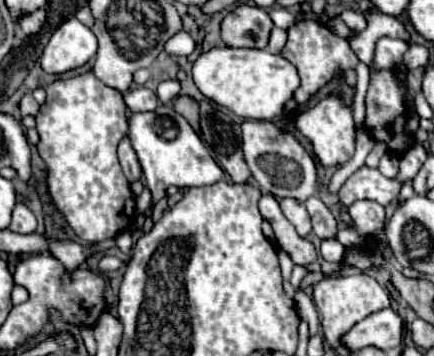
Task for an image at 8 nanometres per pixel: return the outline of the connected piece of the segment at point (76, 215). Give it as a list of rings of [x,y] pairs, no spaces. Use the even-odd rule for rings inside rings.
[[[90,71],[84,75],[54,81],[46,87],[46,93],[48,99],[36,115],[36,129],[40,135],[38,153],[44,159],[48,171],[50,195],[56,207],[66,215],[70,229],[80,239],[88,243],[100,243],[112,239],[124,227],[128,227],[134,217],[134,195],[130,191],[130,183],[126,181],[116,155],[116,147],[120,145],[120,139],[124,139],[128,133],[124,97],[120,91],[100,83],[100,79],[96,79],[96,75],[92,75]]]

